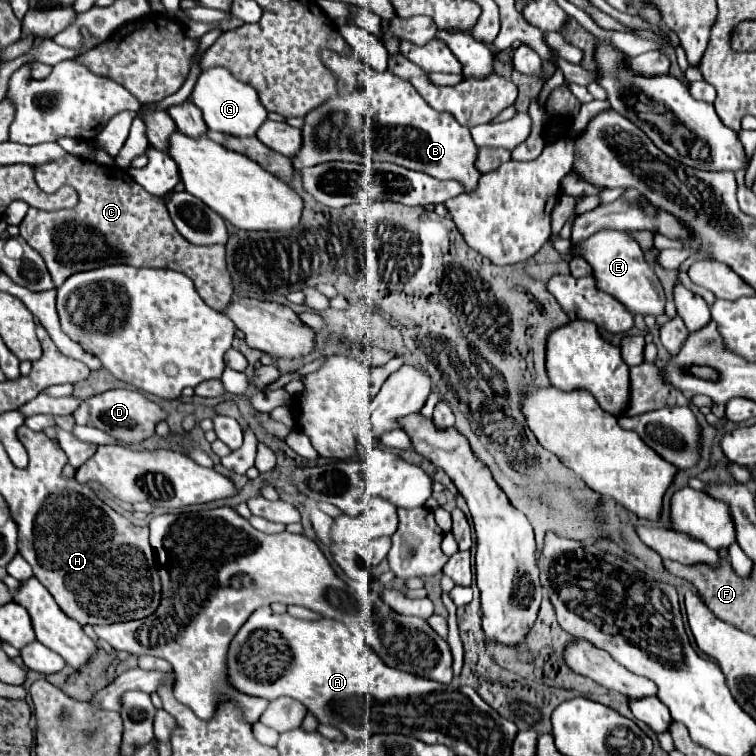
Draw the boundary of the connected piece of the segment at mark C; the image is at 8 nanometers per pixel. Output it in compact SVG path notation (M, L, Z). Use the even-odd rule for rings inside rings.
M67 155L59 161L35 167L35 181L39 189L53 191L69 185L79 195L79 203L73 209L29 209L19 225L21 237L45 259L57 287L61 287L63 279L73 273L91 271L111 263L127 263L133 267L163 267L179 271L193 279L199 297L211 309L225 311L229 305L233 281L227 271L225 247L195 247L187 243L179 231L175 231L167 207L135 183L127 171L119 171L119 167L101 167L93 161Z

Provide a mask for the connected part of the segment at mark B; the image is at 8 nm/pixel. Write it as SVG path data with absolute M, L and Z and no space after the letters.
M321 49L319 57L339 79L339 95L305 115L301 129L303 145L297 155L291 157L293 169L343 161L343 151L359 151L371 161L389 161L413 171L423 171L435 179L459 179L467 191L477 187L481 177L481 173L475 171L477 145L469 129L459 125L453 115L431 109L411 83L389 71L367 73L367 63L357 69L357 57L345 57L331 49Z

